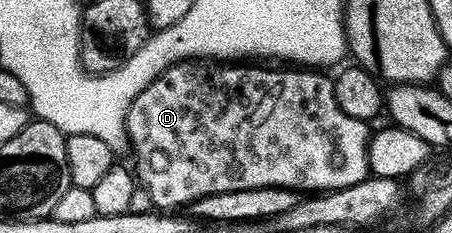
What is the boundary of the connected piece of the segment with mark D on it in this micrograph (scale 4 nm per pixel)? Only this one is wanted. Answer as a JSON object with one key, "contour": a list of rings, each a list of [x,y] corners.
{"contour":[[[194,58],[191,60],[180,60],[178,64],[167,66],[161,74],[155,78],[155,82],[151,82],[151,86],[147,86],[139,94],[139,98],[135,98],[135,102],[131,102],[131,110],[127,110],[127,118],[125,119],[125,135],[129,138],[131,145],[131,153],[133,152],[133,160],[137,163],[135,167],[135,179],[140,187],[149,195],[154,209],[157,210],[181,210],[181,207],[191,206],[199,198],[210,196],[211,194],[227,194],[231,190],[255,190],[256,188],[291,188],[295,192],[302,194],[320,194],[323,192],[334,192],[336,188],[346,188],[352,184],[363,182],[369,175],[369,137],[371,128],[368,123],[360,121],[359,118],[351,118],[339,108],[339,104],[335,100],[335,90],[333,89],[333,80],[321,70],[294,70],[292,67],[273,66],[277,68],[244,68],[241,62],[218,62],[212,58]]]}

